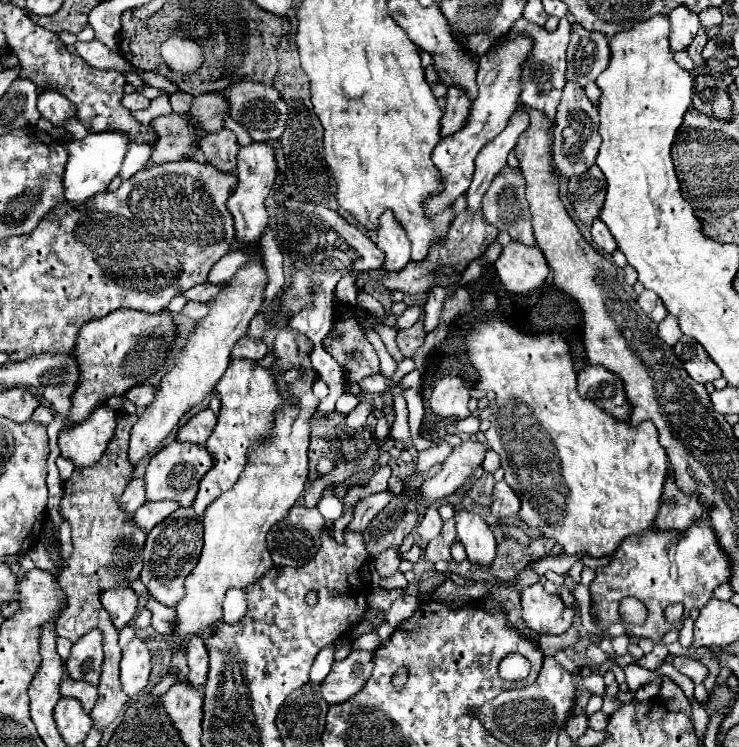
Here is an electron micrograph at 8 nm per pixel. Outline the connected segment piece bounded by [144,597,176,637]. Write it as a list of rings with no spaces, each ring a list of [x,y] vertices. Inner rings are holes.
[[[148,597],[148,599],[146,599],[144,607],[152,613],[152,627],[154,627],[158,633],[162,633],[164,637],[166,637],[166,635],[170,635],[172,625],[174,625],[176,611],[174,611],[174,609],[170,609],[170,607],[164,607],[162,603],[158,603],[158,601],[156,601],[156,599],[152,599],[152,597]]]

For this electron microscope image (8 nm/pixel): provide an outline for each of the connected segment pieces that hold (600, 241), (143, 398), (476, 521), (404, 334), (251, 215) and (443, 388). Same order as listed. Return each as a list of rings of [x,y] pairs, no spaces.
[[[594,219],[594,225],[592,225],[592,239],[598,247],[602,247],[604,251],[612,253],[616,249],[616,243],[614,243],[614,237],[612,233],[608,231],[608,227],[602,223],[602,219]]]
[[[142,383],[142,385],[138,385],[138,387],[134,387],[134,389],[130,389],[130,393],[126,395],[126,399],[130,399],[136,407],[148,407],[150,403],[152,403],[152,399],[154,399],[154,385],[150,385],[150,383]]]
[[[460,511],[454,515],[458,541],[464,545],[468,561],[480,567],[490,567],[496,559],[496,541],[490,527],[476,513]]]
[[[418,319],[410,329],[404,329],[404,331],[398,331],[398,347],[402,351],[404,357],[412,357],[416,353],[416,349],[422,347],[424,343],[424,337],[426,337],[426,331],[424,331],[424,319]]]
[[[252,143],[248,147],[240,147],[238,151],[238,187],[228,199],[228,211],[232,213],[234,219],[234,231],[236,231],[236,241],[248,247],[254,247],[258,239],[262,237],[262,231],[268,225],[268,211],[266,211],[266,197],[272,193],[274,183],[276,183],[276,161],[274,161],[274,149],[266,143]]]
[[[444,377],[434,387],[434,391],[428,399],[428,405],[430,405],[432,413],[436,413],[440,417],[464,419],[470,415],[468,401],[470,401],[470,395],[468,395],[466,383],[458,377]]]

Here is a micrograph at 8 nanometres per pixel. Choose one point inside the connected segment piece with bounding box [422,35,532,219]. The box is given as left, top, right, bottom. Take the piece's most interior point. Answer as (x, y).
(498, 83)

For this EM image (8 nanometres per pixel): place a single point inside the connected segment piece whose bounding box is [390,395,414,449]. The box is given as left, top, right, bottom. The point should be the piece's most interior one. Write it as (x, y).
(400, 432)

